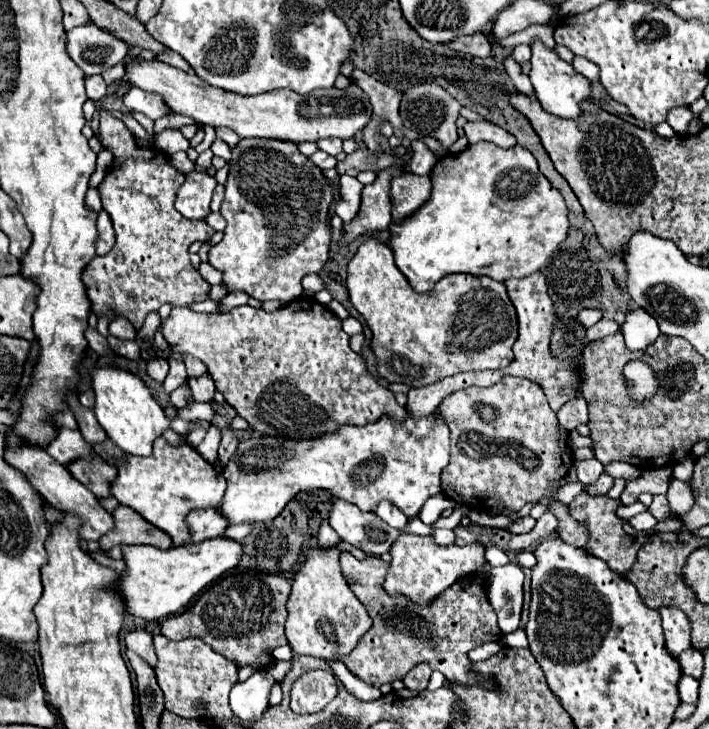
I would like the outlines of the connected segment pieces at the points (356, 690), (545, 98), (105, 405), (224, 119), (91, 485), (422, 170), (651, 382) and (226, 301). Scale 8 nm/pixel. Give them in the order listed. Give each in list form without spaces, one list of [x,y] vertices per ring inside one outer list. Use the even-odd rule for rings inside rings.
[[[329,662],[329,666],[335,672],[335,676],[343,682],[347,692],[351,692],[355,698],[359,698],[359,700],[377,700],[381,696],[379,688],[361,682],[351,670],[347,670],[347,666],[343,662]]]
[[[533,42],[533,56],[531,56],[531,82],[533,82],[533,88],[535,88],[535,94],[537,94],[537,100],[541,102],[543,110],[553,114],[553,116],[559,116],[559,118],[567,118],[567,120],[573,120],[573,118],[579,118],[583,116],[583,110],[581,110],[581,104],[591,100],[591,82],[581,76],[569,62],[561,60],[555,50],[549,50],[545,48],[541,42]]]
[[[105,366],[93,372],[93,390],[95,390],[93,412],[101,428],[111,438],[111,442],[127,454],[149,456],[153,452],[155,440],[163,436],[163,430],[171,426],[171,418],[165,416],[163,408],[151,396],[143,380],[131,374],[129,370],[123,370],[117,366]]]
[[[137,56],[125,58],[125,80],[145,92],[159,94],[163,102],[177,114],[191,116],[199,124],[209,124],[213,128],[227,126],[239,138],[283,138],[291,142],[317,142],[321,138],[353,138],[371,118],[371,102],[367,94],[351,84],[347,90],[325,88],[313,90],[309,96],[301,96],[293,90],[275,90],[259,96],[241,96],[235,92],[225,92],[203,82],[197,74],[177,70],[159,60],[141,60]]]
[[[81,458],[75,460],[67,470],[85,484],[97,498],[111,496],[111,482],[117,478],[117,468],[99,460],[99,458]]]
[[[413,140],[411,146],[413,146],[413,158],[409,162],[409,170],[415,174],[429,174],[437,162],[435,154],[427,148],[423,140]]]
[[[641,360],[628,362],[623,368],[623,374],[633,384],[631,398],[647,400],[647,398],[651,398],[651,394],[655,394],[657,382],[655,382],[651,368],[645,362],[641,362]]]
[[[243,290],[229,292],[229,294],[221,300],[221,306],[223,306],[221,312],[227,312],[227,310],[231,310],[231,308],[235,308],[235,306],[241,306],[241,304],[247,304],[247,302],[249,302],[249,294],[247,294],[247,292],[243,292]]]

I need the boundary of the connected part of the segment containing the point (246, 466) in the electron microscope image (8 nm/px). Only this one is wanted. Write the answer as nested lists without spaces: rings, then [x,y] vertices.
[[[431,414],[423,420],[409,418],[405,422],[395,422],[391,418],[381,418],[375,424],[367,426],[343,426],[335,434],[325,434],[317,440],[283,440],[271,436],[257,436],[251,440],[243,440],[233,458],[229,460],[223,476],[227,478],[227,492],[217,508],[219,514],[227,520],[229,526],[247,522],[269,522],[275,518],[287,502],[299,492],[309,490],[327,490],[331,496],[357,504],[361,510],[375,510],[379,500],[389,500],[397,508],[401,508],[409,518],[415,518],[423,504],[441,492],[439,474],[449,462],[449,430],[437,420],[437,414]]]

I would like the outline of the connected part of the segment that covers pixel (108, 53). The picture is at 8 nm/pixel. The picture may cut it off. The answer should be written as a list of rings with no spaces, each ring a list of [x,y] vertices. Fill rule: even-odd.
[[[85,24],[67,32],[67,54],[77,62],[85,76],[93,76],[123,62],[127,46],[95,24]]]

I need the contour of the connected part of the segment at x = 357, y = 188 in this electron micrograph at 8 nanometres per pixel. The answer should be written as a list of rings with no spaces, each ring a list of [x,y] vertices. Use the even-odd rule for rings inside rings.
[[[355,176],[339,178],[339,200],[335,204],[335,214],[343,218],[343,222],[353,222],[359,214],[361,206],[361,190],[363,184]]]

